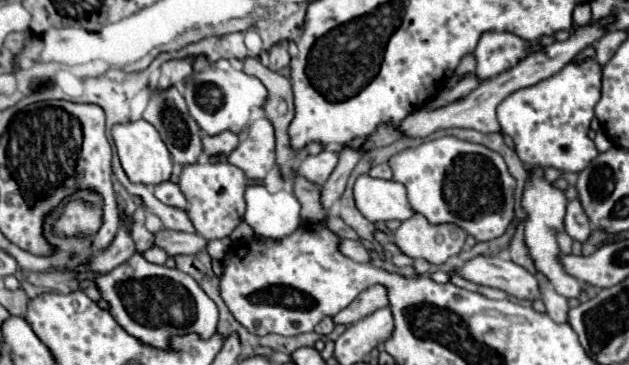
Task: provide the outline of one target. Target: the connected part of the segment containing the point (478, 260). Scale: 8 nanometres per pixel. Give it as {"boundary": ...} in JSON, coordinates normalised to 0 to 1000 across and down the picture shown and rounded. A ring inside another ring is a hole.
{"boundary":[[[757,699],[728,732],[728,753],[769,786],[789,786],[824,819],[859,814],[855,764],[801,704]]]}

